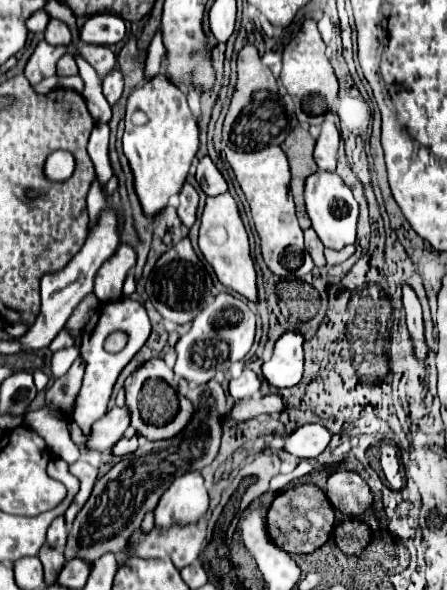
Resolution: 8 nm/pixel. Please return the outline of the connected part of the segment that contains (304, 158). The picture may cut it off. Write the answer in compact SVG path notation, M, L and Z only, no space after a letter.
M298 125L292 129L292 133L286 137L286 141L282 143L282 149L288 157L290 163L290 173L292 173L292 183L290 183L290 191L294 195L296 201L296 211L298 211L298 221L302 229L310 227L310 219L306 215L304 209L304 179L316 171L316 163L312 157L316 141L312 139L312 135L308 133L306 127Z

